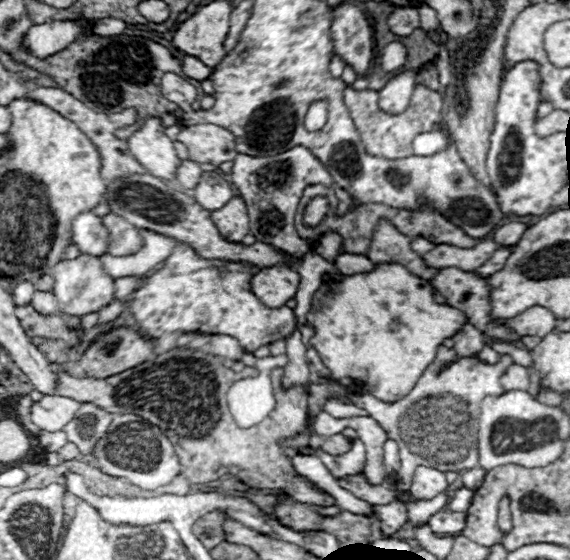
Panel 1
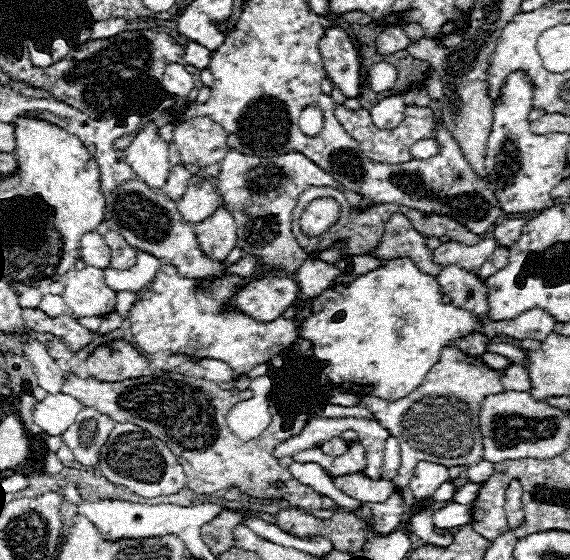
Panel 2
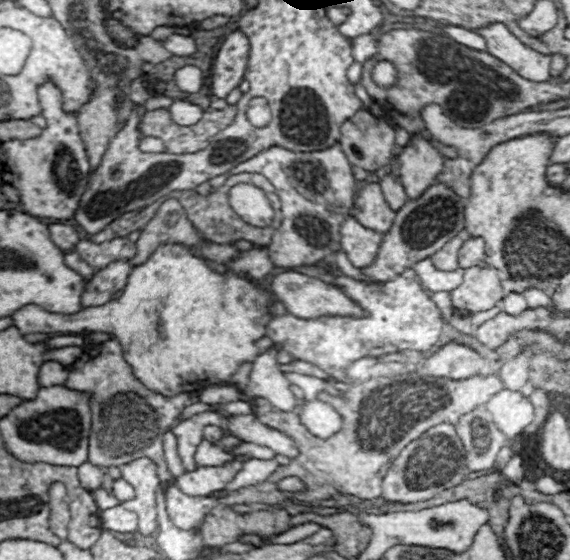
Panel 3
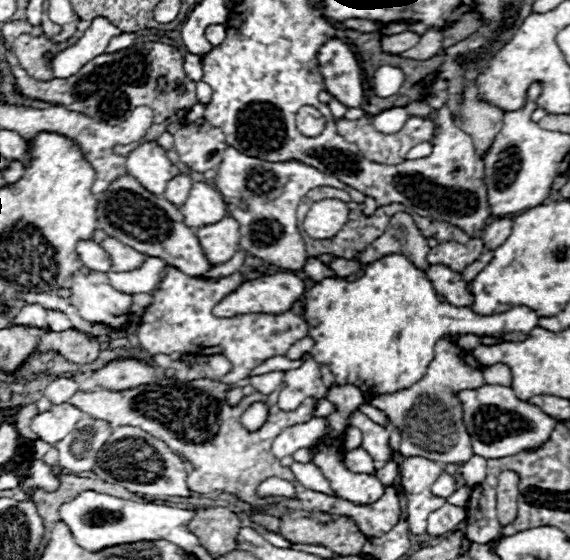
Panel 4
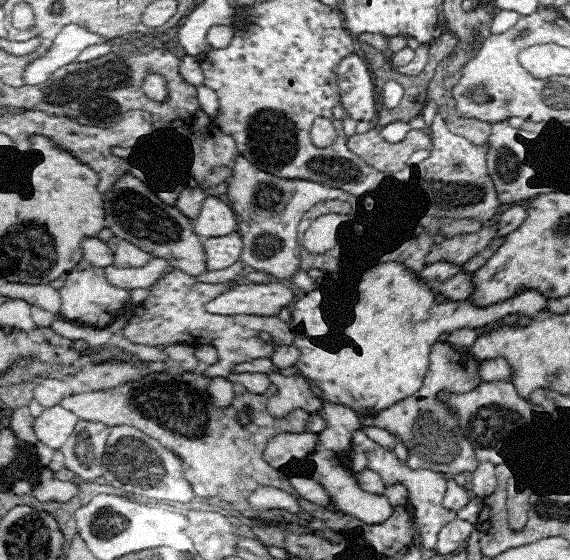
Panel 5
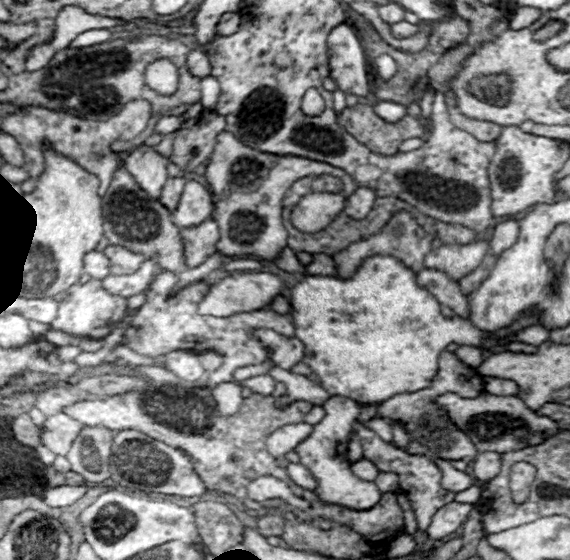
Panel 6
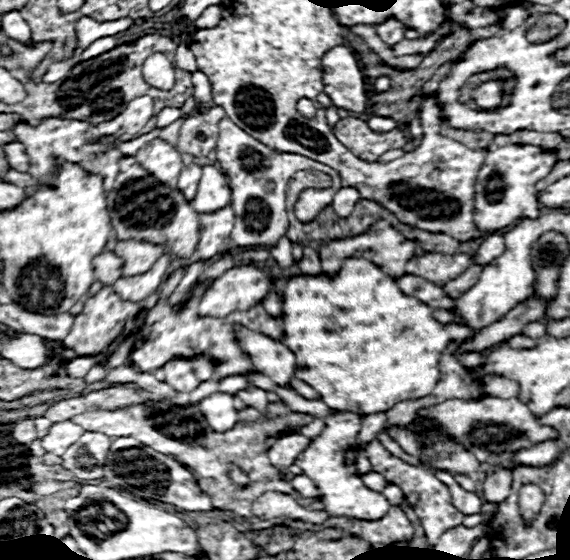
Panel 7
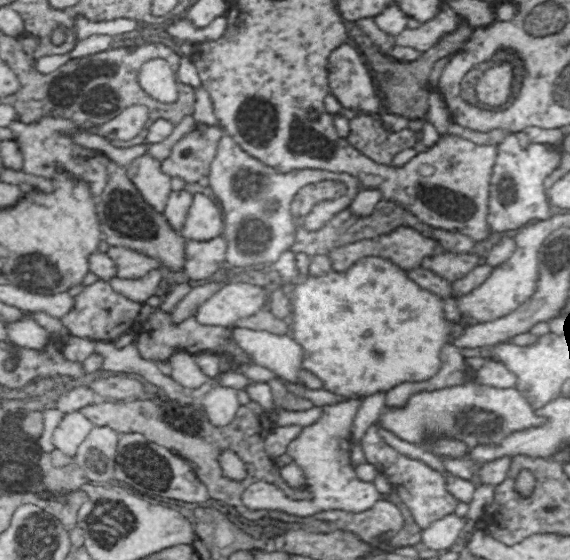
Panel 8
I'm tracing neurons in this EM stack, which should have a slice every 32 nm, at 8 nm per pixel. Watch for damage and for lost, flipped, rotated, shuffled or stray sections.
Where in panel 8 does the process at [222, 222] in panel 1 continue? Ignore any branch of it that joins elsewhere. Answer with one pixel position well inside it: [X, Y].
[204, 259]

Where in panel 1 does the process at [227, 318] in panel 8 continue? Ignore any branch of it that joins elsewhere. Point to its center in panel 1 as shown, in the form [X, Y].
[273, 287]

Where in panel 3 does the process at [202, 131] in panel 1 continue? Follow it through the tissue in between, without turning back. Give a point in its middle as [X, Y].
[367, 143]

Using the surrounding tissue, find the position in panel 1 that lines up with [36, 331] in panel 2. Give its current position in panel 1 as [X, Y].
[29, 339]

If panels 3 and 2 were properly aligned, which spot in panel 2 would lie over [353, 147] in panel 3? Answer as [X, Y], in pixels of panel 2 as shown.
[214, 148]

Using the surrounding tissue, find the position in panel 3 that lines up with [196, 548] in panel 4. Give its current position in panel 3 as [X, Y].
[368, 554]

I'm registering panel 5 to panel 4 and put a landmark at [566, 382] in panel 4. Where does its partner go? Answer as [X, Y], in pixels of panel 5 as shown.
[568, 375]

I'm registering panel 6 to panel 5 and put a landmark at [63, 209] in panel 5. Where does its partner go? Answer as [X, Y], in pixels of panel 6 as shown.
[69, 222]

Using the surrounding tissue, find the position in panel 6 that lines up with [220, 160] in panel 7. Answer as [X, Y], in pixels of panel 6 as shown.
[207, 176]

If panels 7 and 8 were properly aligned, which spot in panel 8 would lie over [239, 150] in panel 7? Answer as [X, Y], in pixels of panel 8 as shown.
[236, 172]

